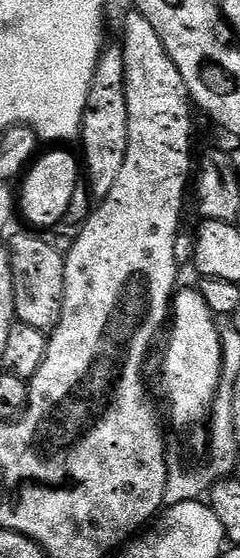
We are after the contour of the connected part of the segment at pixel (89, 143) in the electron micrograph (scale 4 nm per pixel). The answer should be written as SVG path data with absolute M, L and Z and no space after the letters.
M107 46L98 56L98 69L82 118L81 143L85 182L86 179L90 182L90 191L95 195L95 200L101 201L110 192L112 185L116 185L116 177L120 177L120 169L124 165L124 153L128 153L126 66L121 46Z

